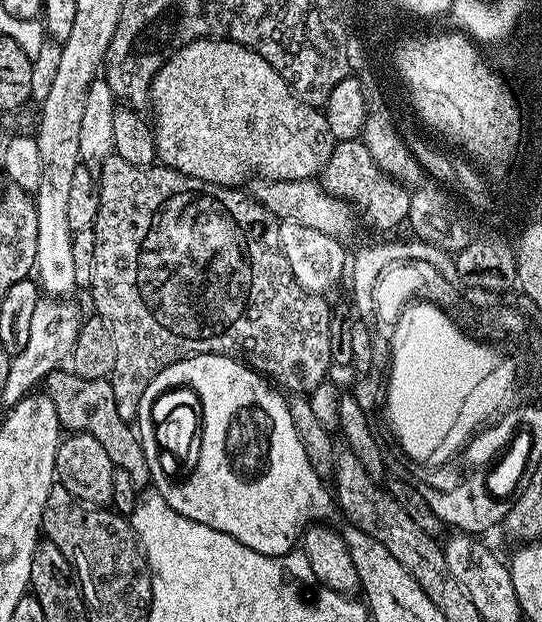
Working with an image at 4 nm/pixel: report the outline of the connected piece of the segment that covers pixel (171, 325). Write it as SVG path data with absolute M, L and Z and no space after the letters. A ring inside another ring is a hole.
M111 155L104 161L103 166L96 173L98 181L98 197L100 198L100 210L94 219L94 277L90 279L90 287L88 289L89 295L94 295L94 308L93 311L105 320L106 325L110 328L112 334L112 346L116 346L116 366L110 371L108 382L112 386L112 394L116 394L116 410L120 414L120 418L134 422L138 418L138 403L144 394L144 390L148 386L148 382L152 382L152 378L156 374L160 374L160 370L164 370L168 365L176 363L177 360L184 360L187 356L233 356L247 364L251 368L257 370L263 377L269 378L275 385L281 386L287 393L290 394L309 394L316 390L318 386L328 380L328 373L332 368L332 349L330 347L330 317L332 315L332 304L326 301L325 295L309 292L304 290L296 282L296 278L292 274L292 266L288 266L288 258L284 258L282 247L278 245L278 225L279 221L275 218L270 211L262 204L259 204L254 199L253 195L247 194L246 196L234 186L223 186L220 184L209 184L200 178L192 178L185 176L179 172L174 172L171 168L165 166L151 166L148 168L134 168L128 162L124 162L124 158Z

